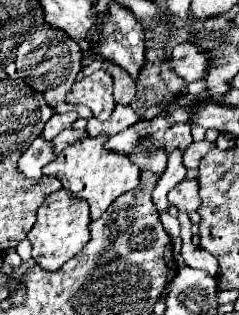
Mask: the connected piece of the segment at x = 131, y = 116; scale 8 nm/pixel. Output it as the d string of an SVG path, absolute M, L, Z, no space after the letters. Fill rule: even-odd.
M116 105L114 109L114 115L108 117L106 121L98 121L98 119L90 119L88 121L88 135L90 137L98 137L98 135L106 135L106 137L112 137L124 129L128 129L128 125L134 125L138 121L138 113L130 107L130 105Z

